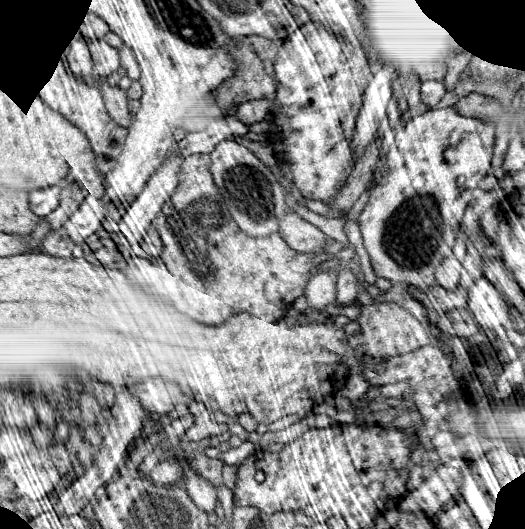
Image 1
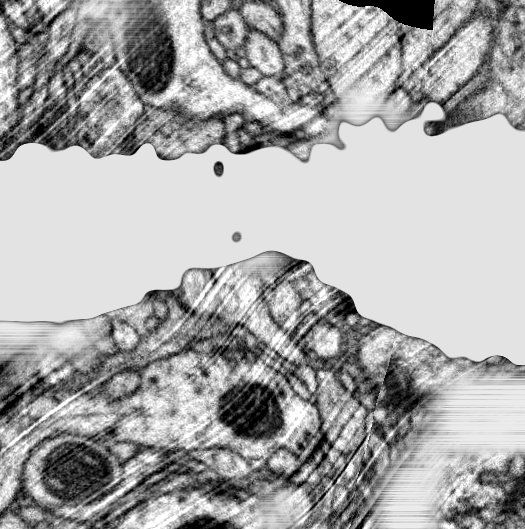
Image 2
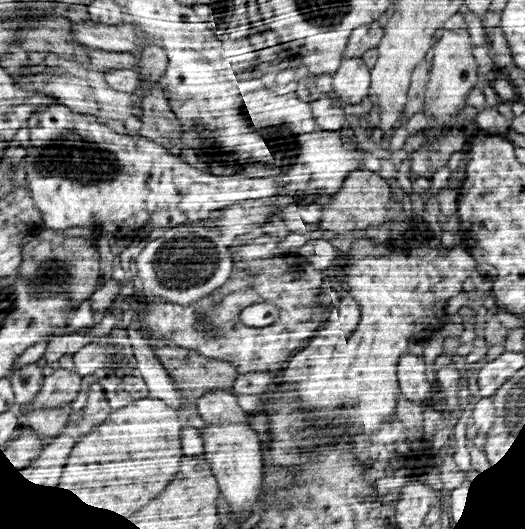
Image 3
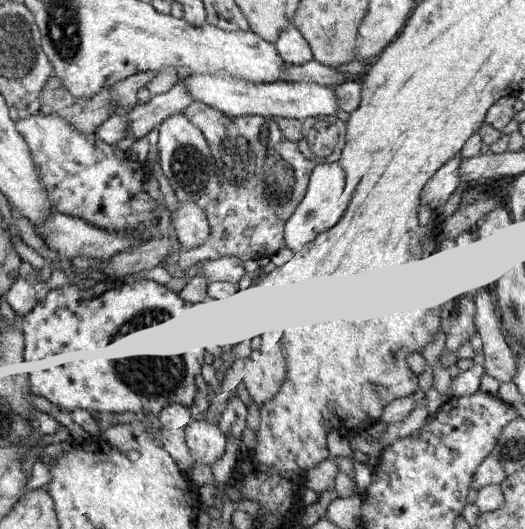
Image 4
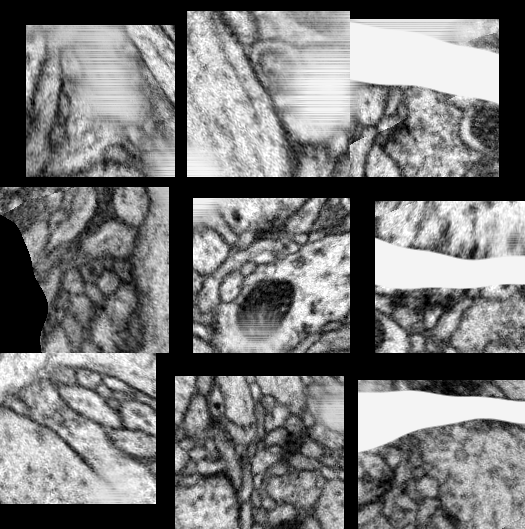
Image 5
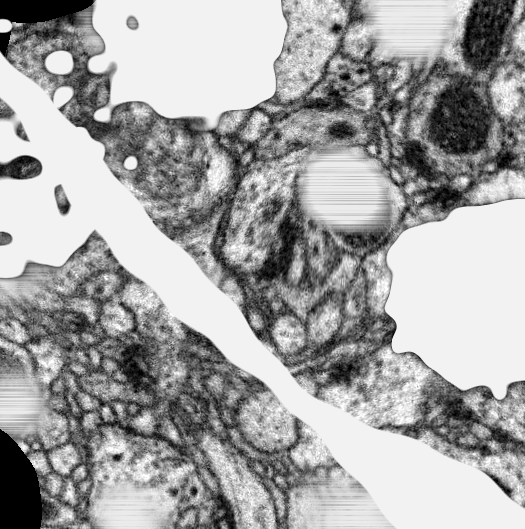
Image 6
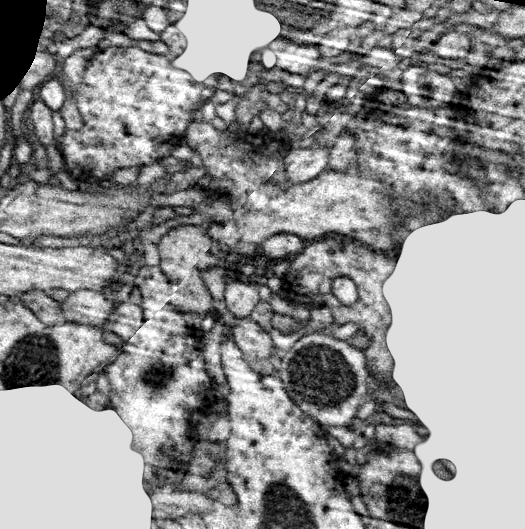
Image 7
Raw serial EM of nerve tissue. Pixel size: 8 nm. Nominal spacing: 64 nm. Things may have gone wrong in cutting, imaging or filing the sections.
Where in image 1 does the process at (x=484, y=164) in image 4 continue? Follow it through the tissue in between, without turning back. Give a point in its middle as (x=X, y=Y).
(x=129, y=415)

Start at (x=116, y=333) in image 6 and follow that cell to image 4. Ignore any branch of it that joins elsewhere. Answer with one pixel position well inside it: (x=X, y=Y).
(x=444, y=183)

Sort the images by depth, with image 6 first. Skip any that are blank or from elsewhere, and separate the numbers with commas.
6, 7, 3, 2, 5, 1, 4

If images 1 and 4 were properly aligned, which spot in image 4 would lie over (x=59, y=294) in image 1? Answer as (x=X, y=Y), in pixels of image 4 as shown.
(x=400, y=119)

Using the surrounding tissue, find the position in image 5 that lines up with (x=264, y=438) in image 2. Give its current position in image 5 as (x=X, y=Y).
(x=249, y=294)

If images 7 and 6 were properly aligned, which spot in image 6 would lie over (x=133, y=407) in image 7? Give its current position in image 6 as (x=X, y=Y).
(x=442, y=388)

